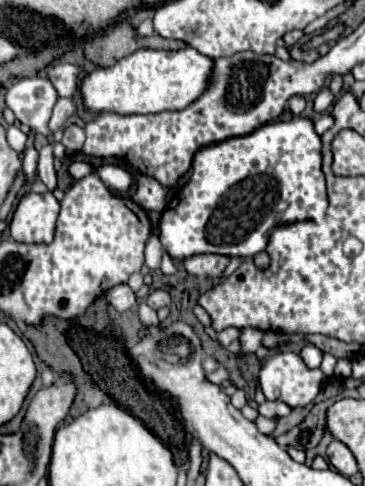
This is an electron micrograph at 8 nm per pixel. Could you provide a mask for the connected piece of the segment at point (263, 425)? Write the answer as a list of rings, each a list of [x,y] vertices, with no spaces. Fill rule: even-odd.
[[[261,414],[255,418],[255,426],[257,426],[257,430],[259,430],[261,434],[265,434],[265,436],[271,436],[273,430],[275,430],[275,422],[269,420],[269,418],[265,418],[265,416],[261,416]]]

